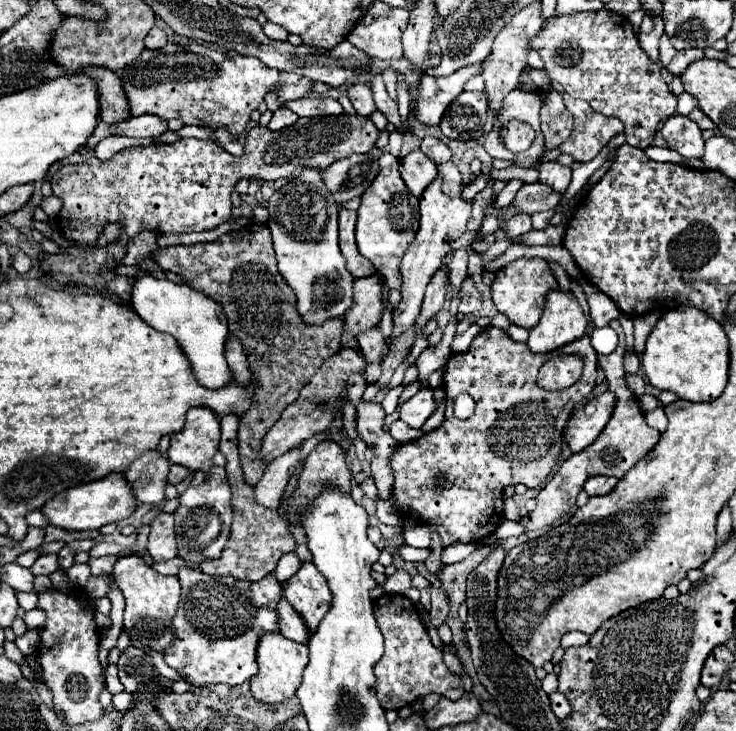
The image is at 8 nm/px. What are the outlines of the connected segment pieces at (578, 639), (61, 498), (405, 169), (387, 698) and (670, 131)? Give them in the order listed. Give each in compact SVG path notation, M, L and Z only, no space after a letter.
M567 632L561 638L561 648L567 650L569 646L581 646L581 644L587 644L587 642L589 642L587 634L583 634L583 632Z
M109 474L105 478L81 484L79 488L69 488L41 508L41 512L47 516L49 524L65 528L65 530L99 530L101 526L109 522L121 522L129 518L135 512L137 498L133 498L133 486L125 482L123 474Z
M413 150L399 160L399 172L401 172L401 178L405 180L409 192L415 198L419 198L423 194L423 190L437 176L437 166L433 166L433 162L429 158L425 158L425 154L421 154L421 150Z
M383 594L375 600L375 616L385 638L385 654L375 664L373 672L377 678L377 698L385 710L399 710L431 692L451 700L461 698L465 692L461 688L461 676L447 668L443 662L443 652L433 646L423 618L409 598L399 594Z
M673 114L663 124L661 134L667 142L667 148L679 152L685 158L701 158L703 154L701 130L689 116Z

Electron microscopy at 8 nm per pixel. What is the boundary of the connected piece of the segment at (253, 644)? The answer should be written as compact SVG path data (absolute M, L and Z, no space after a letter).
M183 566L177 572L181 582L181 600L177 610L177 640L165 652L165 662L187 678L193 686L205 686L211 682L223 682L237 686L249 682L257 674L257 640L269 632L279 632L277 604L283 598L283 586L275 578L275 572L267 574L261 582L245 582L233 576L209 576L195 568Z

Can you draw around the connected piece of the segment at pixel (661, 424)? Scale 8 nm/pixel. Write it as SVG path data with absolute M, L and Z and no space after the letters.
M655 408L653 412L647 412L645 418L647 418L647 424L649 424L651 428L659 430L659 432L663 432L663 430L667 428L667 416L665 416L663 408Z

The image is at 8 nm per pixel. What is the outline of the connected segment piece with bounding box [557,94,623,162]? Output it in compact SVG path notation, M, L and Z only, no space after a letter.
M563 94L563 102L567 110L571 110L575 126L571 136L557 146L561 154L571 154L577 162L589 162L615 134L623 132L621 120L593 112L587 102L573 100L569 94Z

